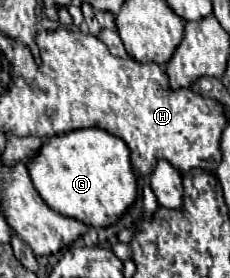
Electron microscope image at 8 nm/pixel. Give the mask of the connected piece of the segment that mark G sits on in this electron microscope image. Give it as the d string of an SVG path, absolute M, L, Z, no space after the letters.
M74 129L48 137L26 161L30 179L50 209L92 227L108 227L136 199L136 175L126 143L104 129Z

